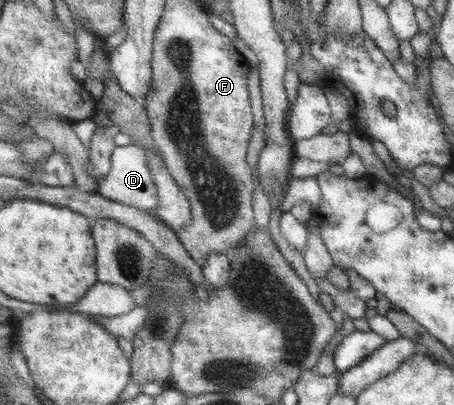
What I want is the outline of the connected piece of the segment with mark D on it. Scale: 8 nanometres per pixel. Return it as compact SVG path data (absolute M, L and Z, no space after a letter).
M137 143L127 146L118 146L114 152L114 167L105 181L100 183L100 193L107 198L155 212L161 204L159 185L151 166L148 152Z

